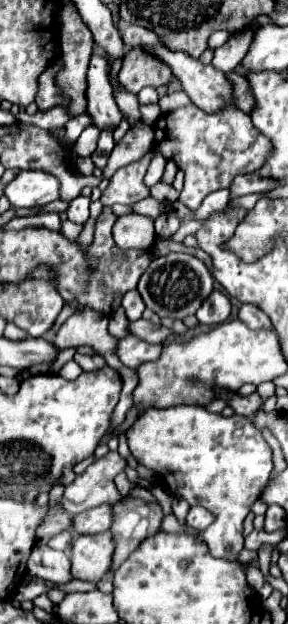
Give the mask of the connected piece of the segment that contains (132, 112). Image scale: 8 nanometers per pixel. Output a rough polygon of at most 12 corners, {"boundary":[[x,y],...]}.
{"boundary":[[114,80],[114,96],[120,112],[130,124],[140,122],[136,94],[118,88]]}

